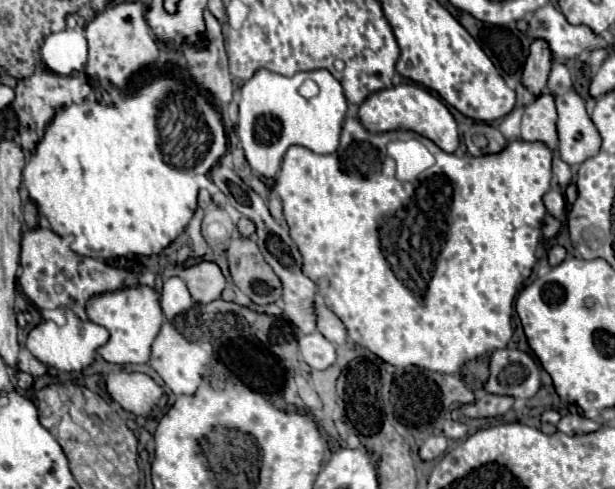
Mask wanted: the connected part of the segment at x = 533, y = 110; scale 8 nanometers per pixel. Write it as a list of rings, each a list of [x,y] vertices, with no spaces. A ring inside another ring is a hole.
[[[541,93],[523,115],[521,123],[521,139],[523,141],[543,141],[547,147],[555,149],[557,143],[557,111],[555,111],[555,95]]]

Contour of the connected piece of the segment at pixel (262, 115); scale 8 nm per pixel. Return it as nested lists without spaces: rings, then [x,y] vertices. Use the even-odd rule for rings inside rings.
[[[259,69],[241,87],[237,135],[251,169],[263,177],[275,177],[281,167],[281,159],[291,145],[307,147],[313,153],[333,153],[339,145],[345,111],[347,101],[341,83],[329,71],[299,71],[293,77],[285,77],[267,69]],[[307,80],[319,85],[319,93],[310,98],[299,93],[299,88]]]

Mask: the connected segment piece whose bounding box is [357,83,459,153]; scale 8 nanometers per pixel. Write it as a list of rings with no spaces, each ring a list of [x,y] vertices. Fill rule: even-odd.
[[[403,83],[391,89],[383,89],[377,93],[371,93],[357,111],[357,117],[361,125],[371,131],[371,133],[385,133],[385,131],[413,131],[421,137],[431,139],[437,147],[441,147],[447,153],[453,153],[459,145],[459,131],[453,115],[449,109],[425,87],[413,85],[413,83]]]

